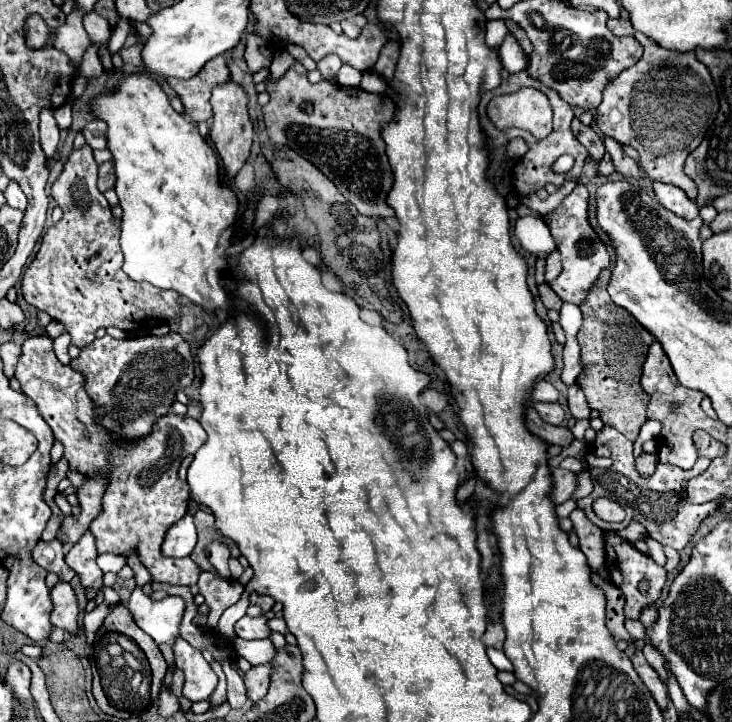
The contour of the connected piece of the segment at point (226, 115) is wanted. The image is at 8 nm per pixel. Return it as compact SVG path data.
M227 82L223 86L217 86L211 94L211 106L213 106L213 126L211 126L211 140L223 160L223 168L227 178L235 178L237 172L243 168L251 154L253 144L253 122L247 114L247 96L241 90L239 84Z

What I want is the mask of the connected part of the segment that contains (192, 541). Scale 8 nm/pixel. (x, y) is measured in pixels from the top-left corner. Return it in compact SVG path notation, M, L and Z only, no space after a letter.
M187 514L167 530L165 540L161 544L161 552L163 556L169 558L185 558L193 552L195 544L197 544L197 532L193 524L193 514Z

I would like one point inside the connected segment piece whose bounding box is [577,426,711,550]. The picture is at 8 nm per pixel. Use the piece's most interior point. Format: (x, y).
(659, 502)

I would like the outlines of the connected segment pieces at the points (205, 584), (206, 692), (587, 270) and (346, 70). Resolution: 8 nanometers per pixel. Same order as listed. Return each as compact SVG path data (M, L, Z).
M201 572L199 576L199 592L205 596L205 604L209 606L209 620L207 620L207 628L211 630L219 630L219 618L223 614L223 610L227 610L229 606L233 606L241 594L243 594L243 586L235 580L225 580L219 578L217 574L211 572Z
M177 638L173 644L175 652L175 664L179 670L185 674L185 684L183 684L183 696L191 702L201 702L209 700L217 686L215 672L207 664L207 660L201 656L197 648L193 648L189 642L183 638Z
M577 184L575 190L569 196L565 196L565 200L553 212L543 216L545 224L549 226L555 242L557 242L557 250L561 252L561 262L563 262L561 274L553 282L549 282L549 286L555 290L555 294L561 300L573 302L573 304L581 304L587 298L587 292L593 286L599 272L609 266L607 252L593 250L593 248L605 248L605 246L587 222L587 200L589 200L587 188L583 184Z
M341 66L341 70L339 70L339 74L337 74L337 80L339 80L339 84L341 86L359 86L359 80L361 80L361 72L359 70L355 70L353 66Z

